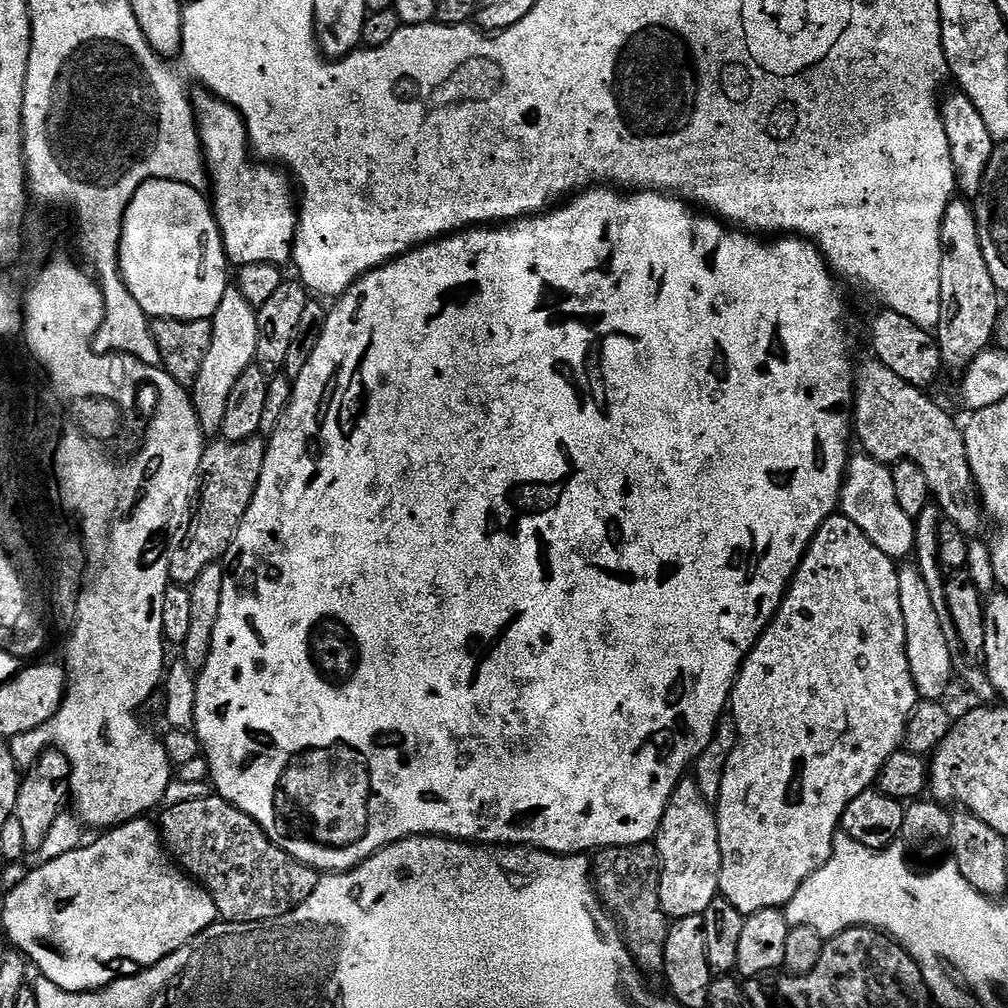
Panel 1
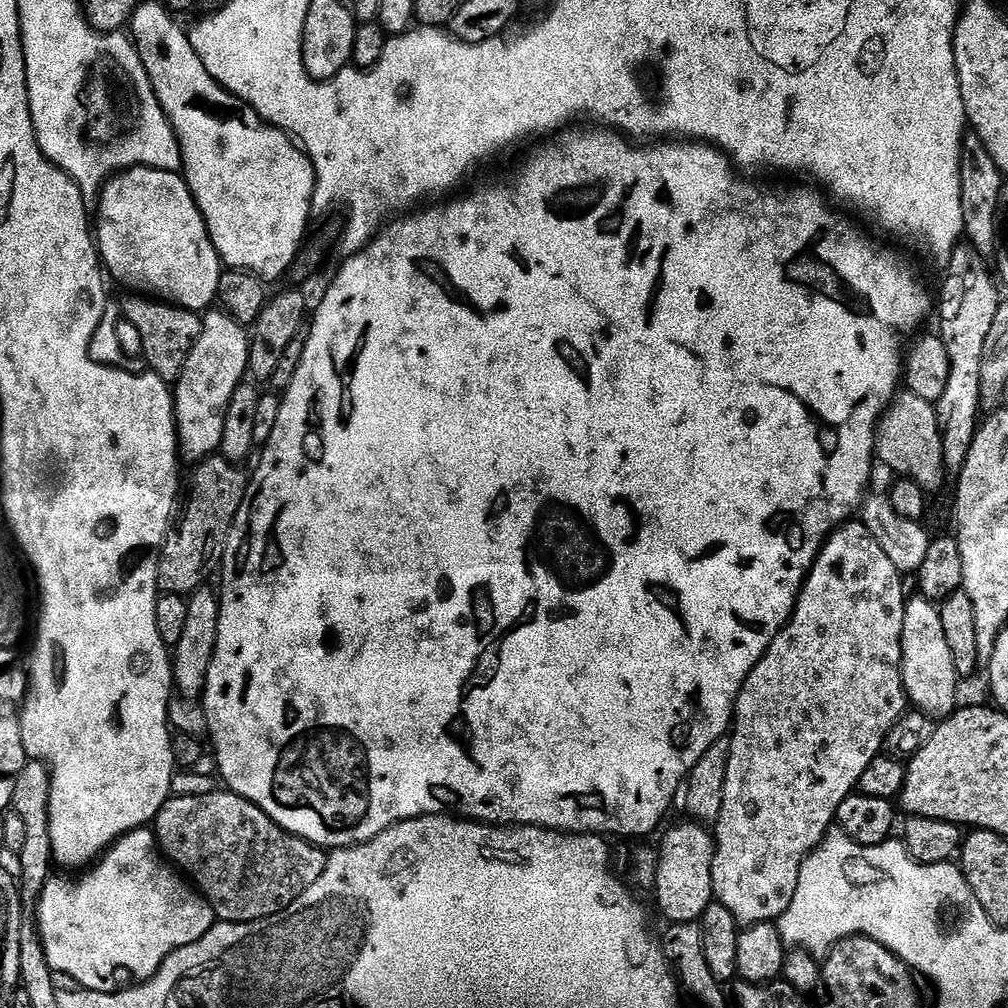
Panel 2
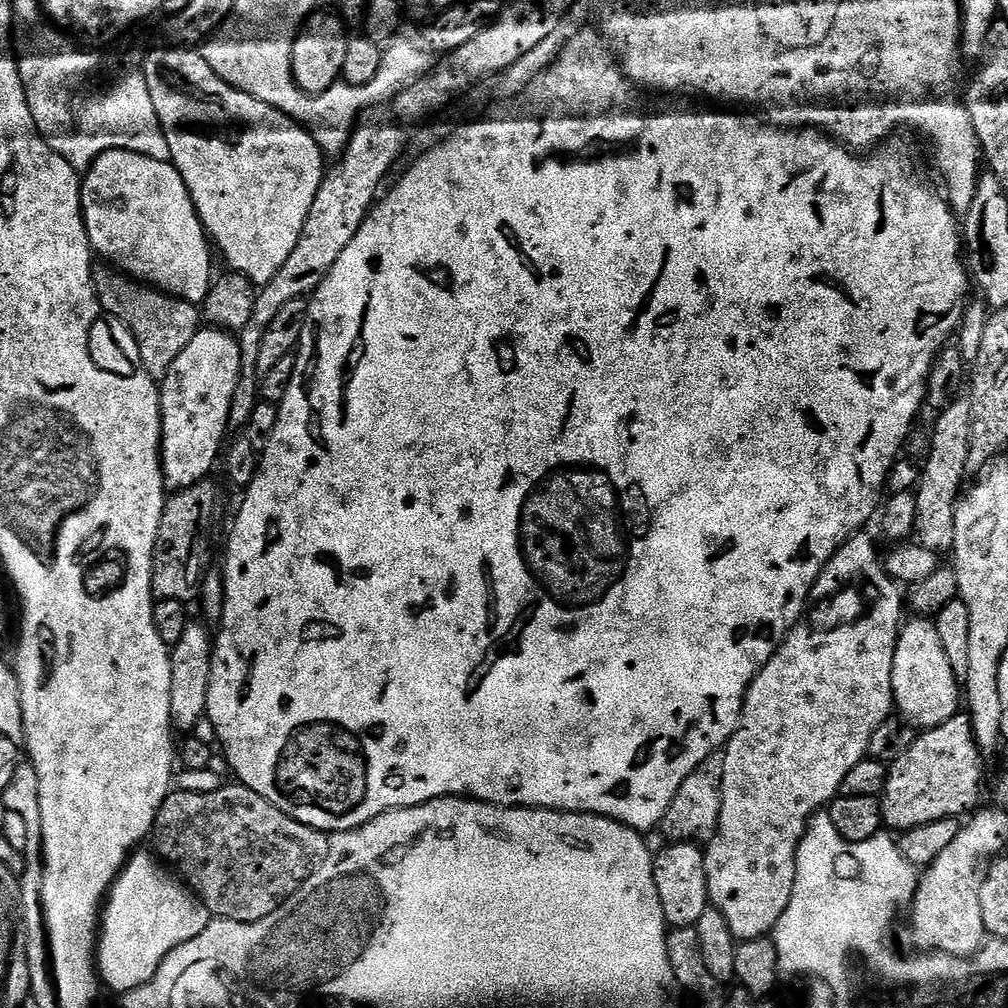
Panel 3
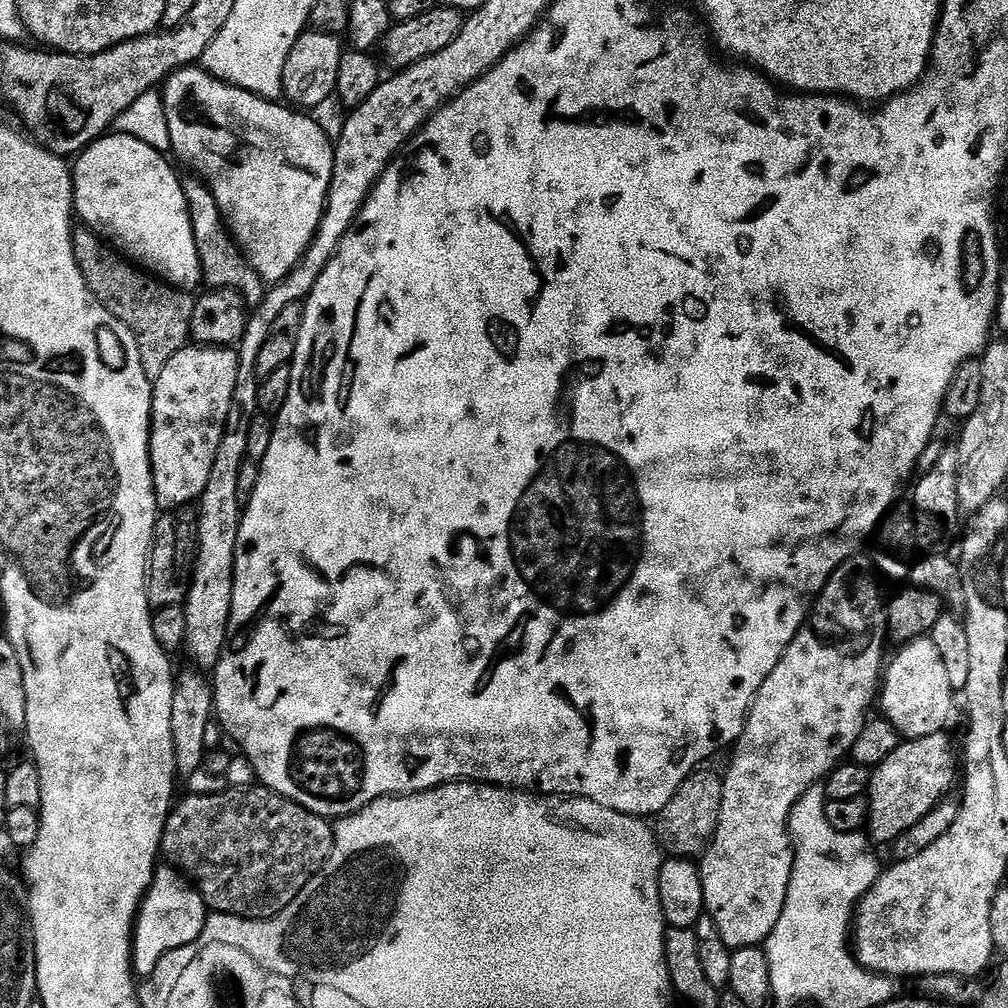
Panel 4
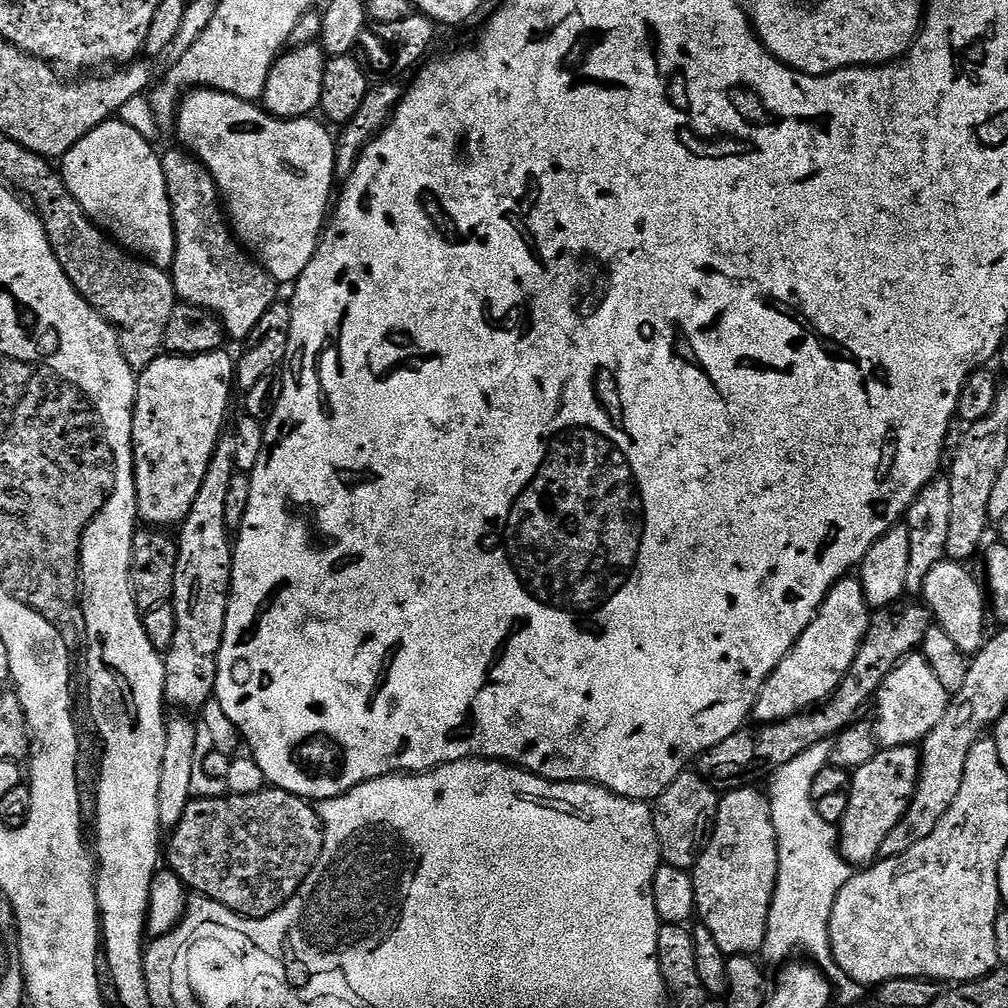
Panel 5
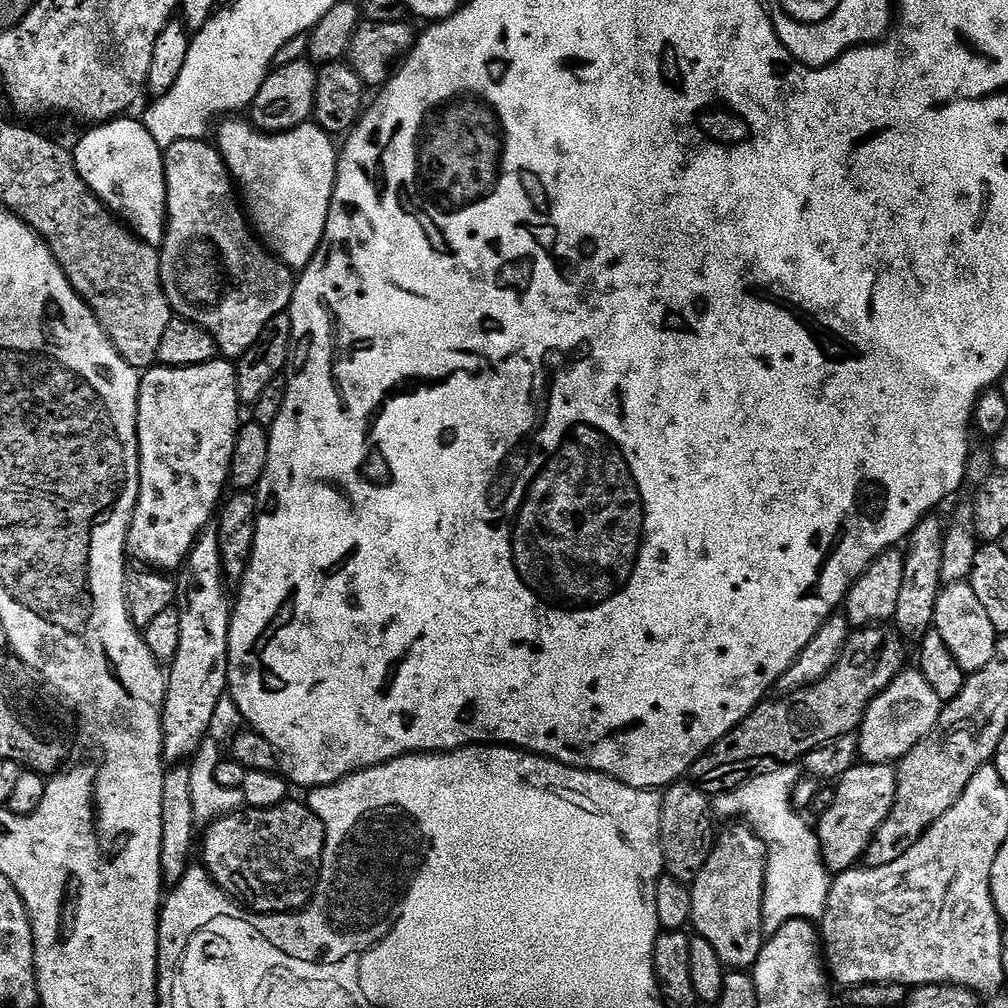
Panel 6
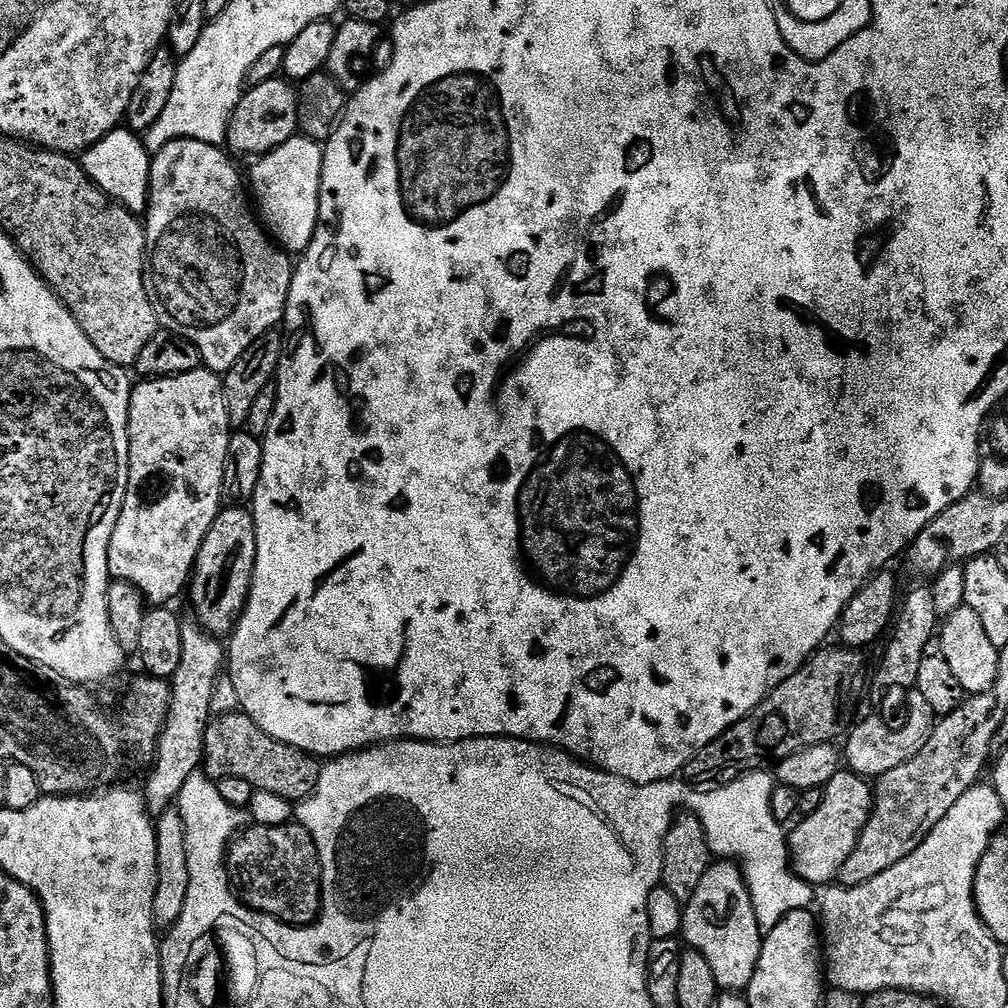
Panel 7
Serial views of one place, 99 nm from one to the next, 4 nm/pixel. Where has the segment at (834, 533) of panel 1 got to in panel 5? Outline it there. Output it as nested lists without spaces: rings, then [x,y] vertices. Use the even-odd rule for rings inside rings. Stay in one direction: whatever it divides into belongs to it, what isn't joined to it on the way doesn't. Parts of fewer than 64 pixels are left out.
[[[845,578],[833,586],[824,599],[818,615],[798,638],[798,642],[782,658],[782,662],[770,674],[762,686],[760,699],[756,702],[754,716],[761,725],[788,720],[829,700],[848,677],[854,666],[860,647],[872,625],[873,613],[866,602],[859,579]],[[745,786],[721,795],[716,826],[691,873],[698,920],[702,927],[713,934],[715,947],[720,952],[724,951],[725,957],[752,956],[756,951],[759,953],[768,933],[768,915],[772,909],[772,895],[776,893],[778,878],[778,842],[772,821],[772,806],[765,793],[763,796],[756,786]]]

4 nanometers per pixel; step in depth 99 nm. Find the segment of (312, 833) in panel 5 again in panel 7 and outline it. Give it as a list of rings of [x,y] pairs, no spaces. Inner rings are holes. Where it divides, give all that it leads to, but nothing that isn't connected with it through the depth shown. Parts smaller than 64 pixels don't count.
[[[289,822],[282,825],[260,825],[248,826],[243,829],[228,845],[228,854],[226,857],[226,872],[230,877],[230,883],[238,893],[241,901],[247,907],[254,909],[255,912],[261,912],[263,916],[273,916],[275,920],[281,920],[284,924],[293,926],[311,926],[315,924],[317,916],[320,915],[320,855],[316,849],[316,843],[311,834],[308,833],[298,822]]]

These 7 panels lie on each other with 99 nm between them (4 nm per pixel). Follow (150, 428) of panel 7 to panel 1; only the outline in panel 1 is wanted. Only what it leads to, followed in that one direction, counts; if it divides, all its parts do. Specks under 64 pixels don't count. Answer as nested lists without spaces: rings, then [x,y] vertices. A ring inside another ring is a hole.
[[[229,286],[226,294],[222,294],[222,302],[218,302],[218,310],[211,321],[210,350],[206,350],[202,370],[198,370],[198,378],[190,385],[190,395],[200,429],[204,431],[205,437],[216,438],[222,430],[222,417],[226,415],[234,382],[238,382],[242,370],[253,367],[258,346],[258,318],[256,309],[246,302],[246,298],[242,298],[242,290]]]

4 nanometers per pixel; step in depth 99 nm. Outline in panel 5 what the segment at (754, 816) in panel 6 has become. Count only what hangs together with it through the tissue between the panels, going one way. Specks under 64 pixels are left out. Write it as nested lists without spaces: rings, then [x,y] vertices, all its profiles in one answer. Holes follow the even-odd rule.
[[[832,740],[818,742],[810,746],[810,750],[798,754],[798,758],[786,762],[786,766],[777,768],[771,777],[770,803],[778,842],[778,878],[763,951],[768,952],[776,966],[799,957],[796,955],[800,951],[808,955],[805,957],[809,961],[826,960],[829,965],[826,975],[834,985],[835,995],[842,1003],[852,1004],[859,998],[862,988],[836,964],[830,940],[830,916],[836,896],[854,875],[854,869],[840,854],[837,825],[816,809],[819,808],[817,801],[812,799],[814,778],[818,778],[829,763],[833,747]]]

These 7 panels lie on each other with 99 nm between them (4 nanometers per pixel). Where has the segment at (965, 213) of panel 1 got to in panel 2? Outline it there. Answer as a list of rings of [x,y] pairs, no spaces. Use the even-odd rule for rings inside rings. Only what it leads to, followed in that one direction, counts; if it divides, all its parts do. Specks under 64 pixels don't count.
[[[961,242],[956,249],[948,255],[946,261],[944,285],[940,288],[940,300],[938,296],[938,312],[940,308],[940,329],[938,335],[946,346],[946,354],[950,354],[950,379],[946,381],[946,391],[936,403],[936,413],[940,422],[942,434],[942,454],[944,455],[944,467],[949,473],[959,474],[966,462],[966,454],[970,454],[970,446],[976,437],[976,430],[982,423],[980,408],[982,409],[982,353],[986,350],[986,337],[994,326],[994,317],[1002,303],[1001,289],[998,287],[997,277],[990,267],[989,261],[972,244]]]

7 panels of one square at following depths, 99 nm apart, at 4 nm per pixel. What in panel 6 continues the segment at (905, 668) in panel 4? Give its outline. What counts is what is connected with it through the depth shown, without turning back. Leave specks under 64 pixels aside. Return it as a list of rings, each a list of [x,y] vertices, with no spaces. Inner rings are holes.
[[[901,670],[866,710],[858,729],[859,759],[865,764],[899,762],[906,754],[910,754],[910,750],[914,750],[914,746],[918,746],[918,742],[926,738],[926,734],[930,734],[930,730],[934,730],[938,722],[942,707],[938,694],[934,694],[930,682],[926,682],[919,670],[908,671]]]

